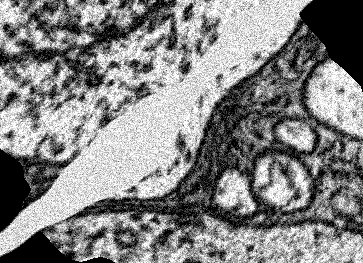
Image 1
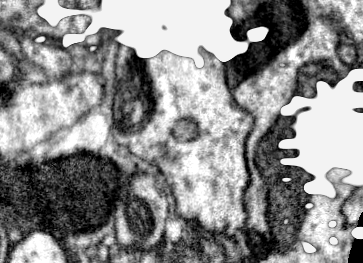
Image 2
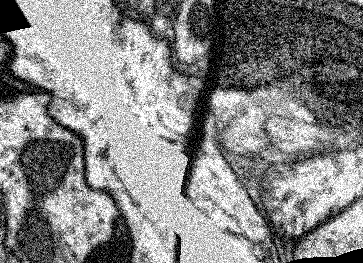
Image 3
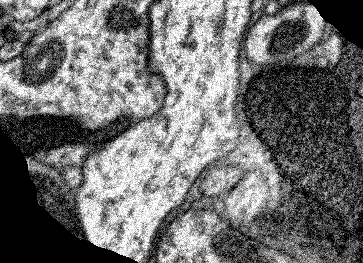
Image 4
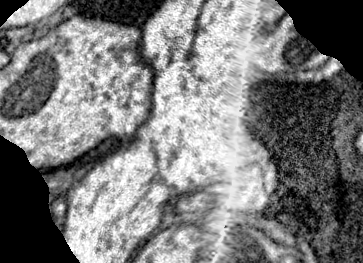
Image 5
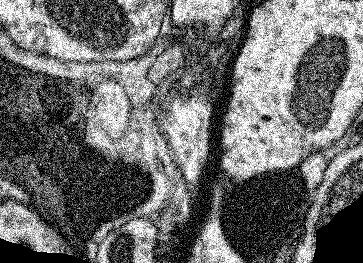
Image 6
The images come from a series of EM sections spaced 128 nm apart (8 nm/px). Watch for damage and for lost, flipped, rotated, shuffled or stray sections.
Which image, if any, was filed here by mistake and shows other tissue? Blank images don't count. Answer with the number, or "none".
1

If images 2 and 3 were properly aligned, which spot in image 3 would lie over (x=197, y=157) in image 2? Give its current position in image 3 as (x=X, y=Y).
(x=154, y=108)

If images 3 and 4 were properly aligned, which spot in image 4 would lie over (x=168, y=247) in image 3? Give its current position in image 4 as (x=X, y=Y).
(x=121, y=169)

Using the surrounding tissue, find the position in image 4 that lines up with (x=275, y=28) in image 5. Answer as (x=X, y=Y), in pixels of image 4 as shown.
(x=274, y=9)

